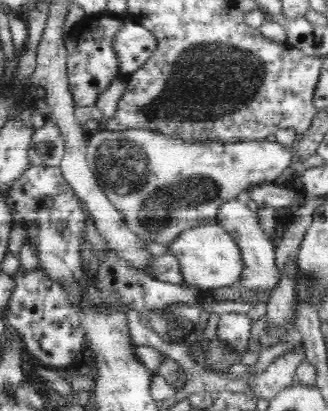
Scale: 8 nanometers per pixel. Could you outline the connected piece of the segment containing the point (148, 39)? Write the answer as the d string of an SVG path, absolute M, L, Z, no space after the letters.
M123 20L116 31L112 49L120 56L120 74L129 75L139 70L156 50L154 34L141 24Z

